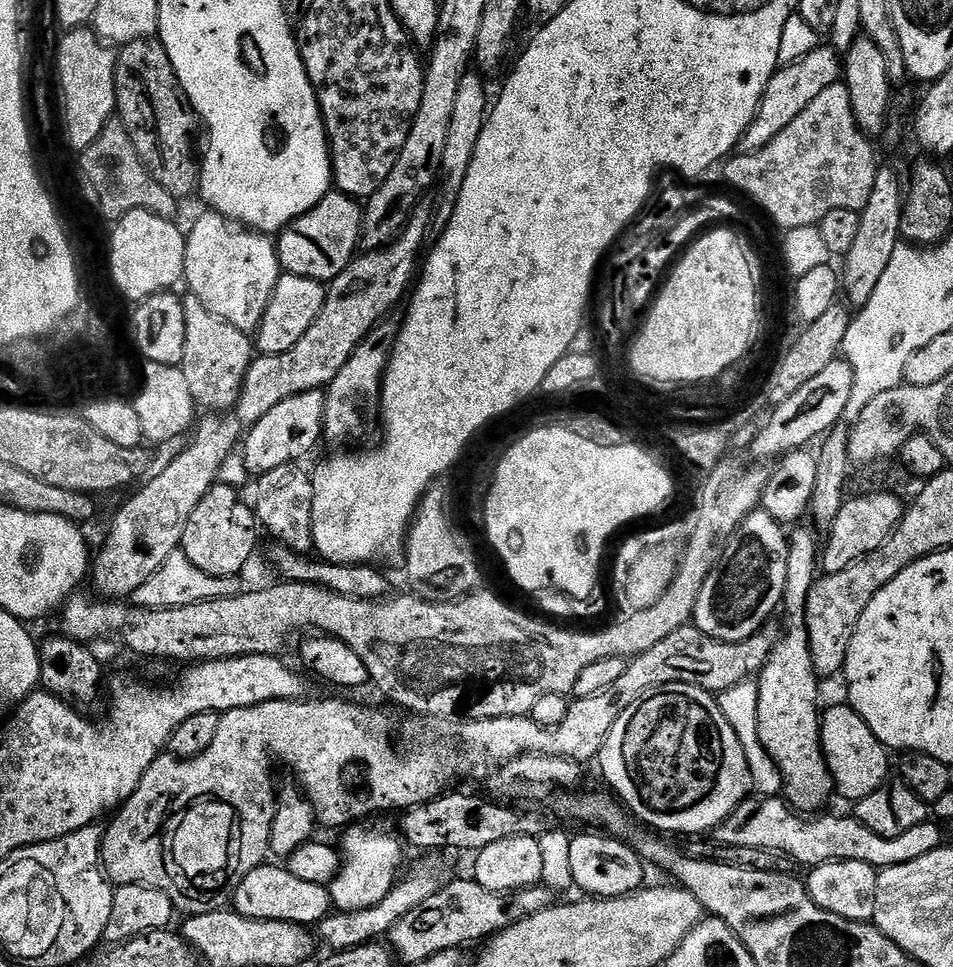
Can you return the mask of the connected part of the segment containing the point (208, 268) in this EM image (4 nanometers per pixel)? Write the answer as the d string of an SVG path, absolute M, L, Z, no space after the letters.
M204 210L186 232L186 262L184 263L183 283L188 284L187 291L210 310L210 314L218 314L230 326L238 326L238 330L252 334L259 328L266 314L266 306L270 306L270 298L278 286L282 269L276 240L271 235L261 234L246 224L239 224L221 212Z

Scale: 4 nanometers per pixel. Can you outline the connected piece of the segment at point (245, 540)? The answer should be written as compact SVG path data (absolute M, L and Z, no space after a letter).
M219 482L213 484L206 498L198 502L194 514L190 514L190 522L186 522L180 548L194 566L208 575L239 577L248 559L256 552L262 528L253 505L249 501L247 504L239 494L230 485Z

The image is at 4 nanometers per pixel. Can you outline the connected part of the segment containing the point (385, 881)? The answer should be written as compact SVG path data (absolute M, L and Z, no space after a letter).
M361 822L343 829L344 841L338 844L343 863L332 883L327 885L335 911L370 910L370 906L378 906L378 902L382 902L382 898L386 898L386 894L390 894L390 890L398 883L400 863L404 860L404 852L406 853L401 837L396 834L391 836L380 828L367 828L368 826Z

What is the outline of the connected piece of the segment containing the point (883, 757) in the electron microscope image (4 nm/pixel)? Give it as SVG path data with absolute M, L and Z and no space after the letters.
M847 702L836 704L833 708L825 707L820 718L820 745L832 775L834 792L837 797L855 802L866 798L866 794L874 794L883 784L889 783L888 756L889 749L878 738L874 738L874 730L862 722L862 718L852 705Z

